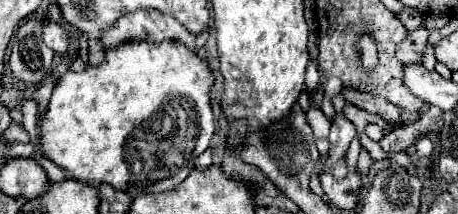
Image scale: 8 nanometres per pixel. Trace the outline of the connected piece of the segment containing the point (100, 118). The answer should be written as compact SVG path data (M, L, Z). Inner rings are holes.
M123 42L123 46L111 48L107 50L107 60L103 62L103 66L87 66L83 72L67 72L59 78L49 108L43 114L43 124L41 124L41 148L43 154L47 158L51 158L55 164L71 170L73 178L79 182L89 182L89 184L99 184L99 182L107 182L119 190L129 192L133 198L137 198L139 194L151 194L151 192L165 192L165 190L173 190L179 182L183 182L187 178L187 174L193 170L193 162L195 158L205 152L209 148L209 142L213 138L215 132L215 120L213 120L213 110L211 110L211 88L215 84L215 76L213 70L209 68L209 64L195 52L195 50L187 50L185 46L179 46L177 42L161 42L161 44L151 44L151 42Z

